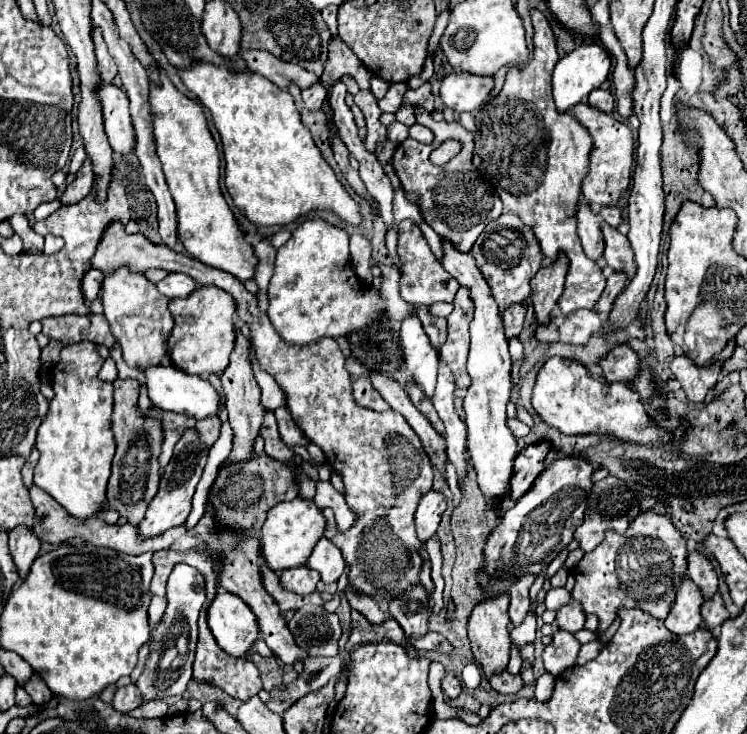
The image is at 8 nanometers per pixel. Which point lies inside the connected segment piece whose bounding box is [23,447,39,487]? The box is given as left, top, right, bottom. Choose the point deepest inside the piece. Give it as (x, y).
(28, 468)

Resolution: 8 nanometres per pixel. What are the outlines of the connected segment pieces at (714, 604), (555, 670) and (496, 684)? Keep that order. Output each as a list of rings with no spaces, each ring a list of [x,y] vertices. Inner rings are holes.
[[[719,591],[713,595],[713,599],[705,599],[705,601],[703,601],[703,605],[701,605],[701,615],[703,615],[705,627],[711,629],[711,631],[713,631],[715,627],[723,625],[723,621],[729,619],[729,611],[725,609],[723,597],[721,597]]]
[[[557,631],[553,635],[551,645],[547,645],[545,651],[543,651],[545,669],[549,673],[553,673],[555,677],[561,675],[565,669],[575,665],[577,651],[579,651],[577,639],[573,635],[569,635],[569,633],[565,633],[565,631]]]
[[[507,669],[495,671],[495,675],[491,675],[489,683],[493,689],[497,689],[499,693],[505,693],[505,695],[509,695],[509,693],[515,695],[523,687],[521,675],[511,675]]]

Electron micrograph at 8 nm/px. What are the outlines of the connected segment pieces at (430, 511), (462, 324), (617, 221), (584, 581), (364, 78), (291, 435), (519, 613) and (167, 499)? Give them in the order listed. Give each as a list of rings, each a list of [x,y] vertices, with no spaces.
[[[429,491],[427,495],[421,497],[421,503],[419,503],[417,513],[415,513],[417,537],[421,539],[421,543],[429,541],[435,535],[445,507],[447,507],[447,501],[445,501],[443,493]]]
[[[461,287],[453,303],[455,303],[455,309],[447,317],[447,323],[449,323],[447,341],[439,347],[439,355],[451,367],[457,387],[469,387],[469,375],[465,365],[467,365],[469,353],[469,323],[473,319],[473,301],[469,299],[469,291]]]
[[[617,205],[602,207],[600,214],[603,220],[614,228],[618,228],[622,222],[622,211]]]
[[[641,511],[641,515],[631,521],[631,527],[627,527],[623,535],[607,531],[603,543],[591,553],[585,553],[585,557],[573,569],[575,587],[571,595],[583,605],[585,613],[599,617],[597,635],[601,637],[615,621],[615,615],[621,607],[639,607],[657,619],[665,619],[685,571],[687,543],[679,529],[667,515]]]
[[[333,37],[329,41],[329,55],[325,63],[325,71],[321,75],[321,83],[331,91],[331,85],[341,79],[343,75],[352,76],[360,89],[370,90],[370,80],[373,76],[364,65],[349,51],[347,43],[341,41],[341,37]]]
[[[279,407],[279,409],[275,411],[275,417],[277,417],[277,423],[279,423],[281,439],[283,439],[289,447],[293,447],[293,445],[307,447],[307,445],[309,445],[307,437],[297,429],[297,425],[295,425],[295,421],[293,421],[291,413],[289,413],[285,407]]]
[[[521,575],[513,583],[513,587],[509,591],[509,595],[511,595],[509,617],[511,617],[513,625],[519,625],[525,619],[525,615],[527,615],[527,609],[529,609],[529,587],[533,585],[533,581],[535,581],[533,575]]]
[[[195,429],[185,431],[185,435],[179,439],[179,443],[177,443],[177,447],[175,447],[173,459],[171,459],[169,465],[165,467],[165,473],[163,473],[163,477],[161,477],[157,495],[151,499],[145,517],[143,517],[141,523],[137,525],[139,535],[141,535],[143,539],[151,539],[151,537],[163,535],[167,529],[173,529],[173,527],[179,527],[179,525],[185,523],[185,519],[187,519],[187,515],[189,515],[189,511],[191,511],[191,497],[193,497],[195,487],[197,487],[197,483],[199,483],[199,479],[201,479],[201,473],[203,473],[205,463],[207,463],[207,451],[201,449],[197,431],[195,431]]]

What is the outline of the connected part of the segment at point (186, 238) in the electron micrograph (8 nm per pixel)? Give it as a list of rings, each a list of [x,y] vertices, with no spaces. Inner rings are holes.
[[[163,69],[159,85],[149,87],[157,155],[163,163],[163,173],[177,205],[179,241],[193,259],[209,267],[227,271],[239,281],[253,279],[257,259],[253,247],[245,241],[245,235],[239,229],[233,211],[219,189],[219,151],[207,127],[203,107],[179,93]]]

